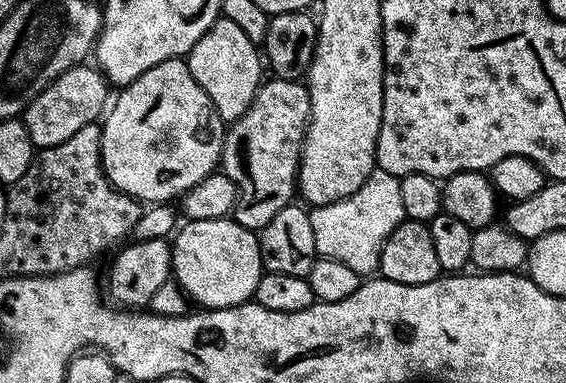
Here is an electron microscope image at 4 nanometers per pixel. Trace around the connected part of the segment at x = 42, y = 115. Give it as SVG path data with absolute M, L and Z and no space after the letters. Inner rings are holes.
M86 62L75 64L66 72L61 72L26 108L24 123L28 130L28 138L32 138L35 149L60 146L60 142L72 138L76 130L95 123L107 111L108 81L97 67L90 65L89 68L88 65Z

